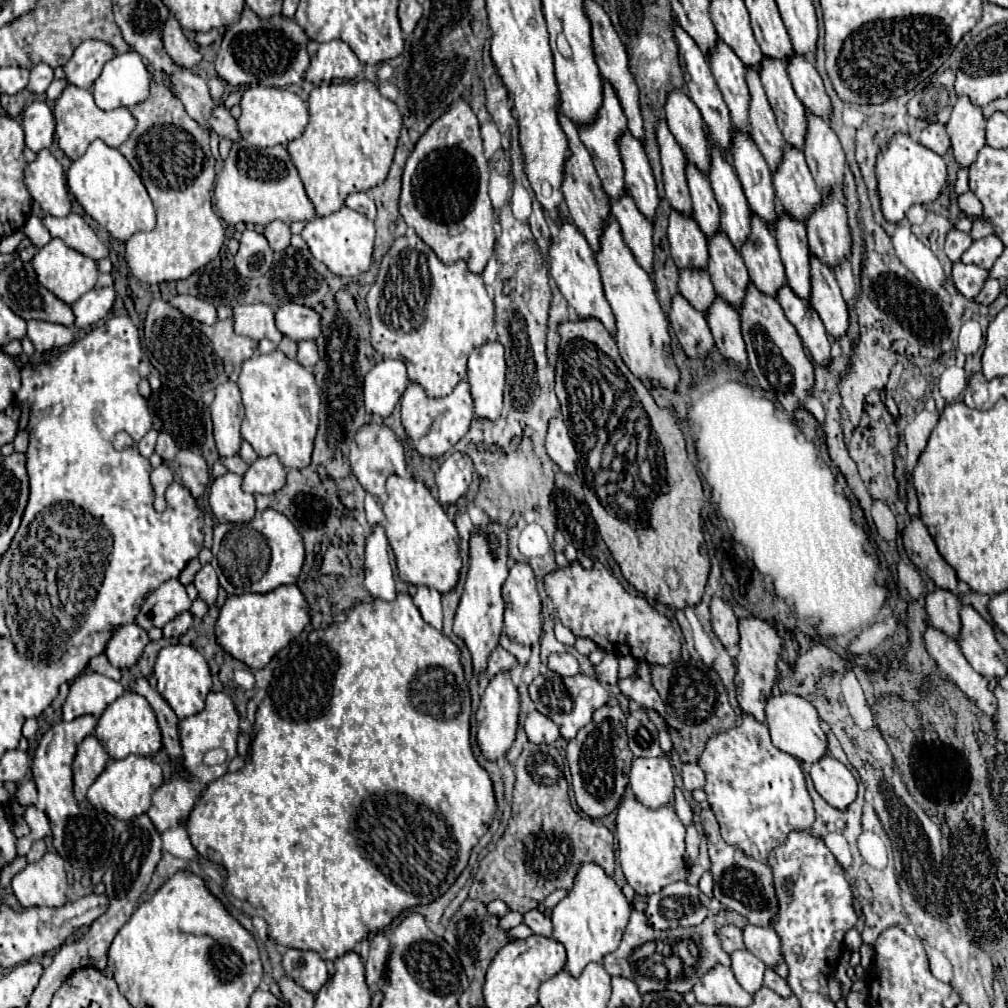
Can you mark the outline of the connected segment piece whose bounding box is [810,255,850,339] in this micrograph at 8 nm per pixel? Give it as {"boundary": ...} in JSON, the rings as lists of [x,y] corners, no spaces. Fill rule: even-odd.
{"boundary":[[[812,255],[810,261],[812,267],[812,297],[810,305],[818,311],[826,331],[834,337],[840,339],[848,333],[848,305],[842,299],[838,281],[834,273]]]}

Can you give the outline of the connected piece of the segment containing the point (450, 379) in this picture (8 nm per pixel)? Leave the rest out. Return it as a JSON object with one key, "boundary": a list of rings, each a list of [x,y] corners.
{"boundary":[[[414,229],[398,237],[384,255],[378,277],[366,295],[366,303],[372,323],[372,347],[382,357],[404,359],[410,381],[420,383],[430,397],[448,395],[466,377],[466,359],[470,351],[486,343],[494,327],[494,301],[488,297],[482,275],[472,273],[464,261],[444,265]]]}

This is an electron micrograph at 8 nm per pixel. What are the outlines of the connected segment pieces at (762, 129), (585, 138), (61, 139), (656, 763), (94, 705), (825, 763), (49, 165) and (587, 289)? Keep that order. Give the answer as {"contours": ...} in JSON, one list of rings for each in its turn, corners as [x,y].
{"contours":[[[[748,71],[748,87],[750,87],[750,123],[752,123],[752,139],[762,151],[770,171],[778,167],[778,159],[782,159],[782,143],[784,135],[778,131],[774,123],[774,111],[766,99],[766,91],[754,71]]],[[[604,81],[604,103],[598,113],[598,119],[590,125],[582,125],[578,131],[580,131],[582,143],[592,155],[592,161],[594,161],[594,167],[598,171],[604,191],[608,193],[610,199],[618,199],[618,195],[622,195],[624,191],[624,171],[622,171],[622,157],[618,155],[618,139],[622,139],[622,135],[626,133],[626,117],[614,89],[606,81]]],[[[68,85],[62,91],[62,95],[56,99],[54,111],[56,111],[54,119],[56,119],[58,145],[64,151],[64,155],[70,157],[72,161],[82,157],[94,139],[102,139],[108,147],[120,147],[136,127],[136,119],[126,107],[118,107],[114,111],[102,111],[96,107],[92,93],[88,89],[80,89],[74,85]]],[[[634,757],[630,767],[630,787],[646,807],[660,807],[674,801],[674,773],[668,759]]],[[[82,673],[70,685],[70,693],[62,705],[62,719],[72,721],[82,715],[100,717],[102,711],[124,693],[124,687],[100,673]]],[[[826,755],[818,763],[814,763],[810,769],[810,777],[816,791],[828,805],[836,809],[846,809],[850,803],[854,803],[858,783],[854,775],[846,769],[846,765],[842,765],[834,757]]],[[[42,149],[38,159],[28,163],[26,187],[34,201],[40,203],[42,215],[66,217],[72,213],[62,165],[50,155],[48,149]]],[[[562,219],[558,235],[552,239],[550,245],[550,273],[566,297],[568,305],[574,309],[578,319],[598,319],[610,337],[614,337],[614,315],[610,315],[610,303],[606,303],[606,295],[602,295],[602,279],[598,279],[598,265],[594,263],[594,253],[586,243],[584,235],[568,221]]]]}

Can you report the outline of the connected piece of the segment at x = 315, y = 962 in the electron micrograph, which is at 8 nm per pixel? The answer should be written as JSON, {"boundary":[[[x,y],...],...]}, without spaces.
{"boundary":[[[288,949],[282,959],[282,967],[288,977],[292,977],[308,993],[318,993],[320,987],[328,981],[326,963],[314,951]]]}

